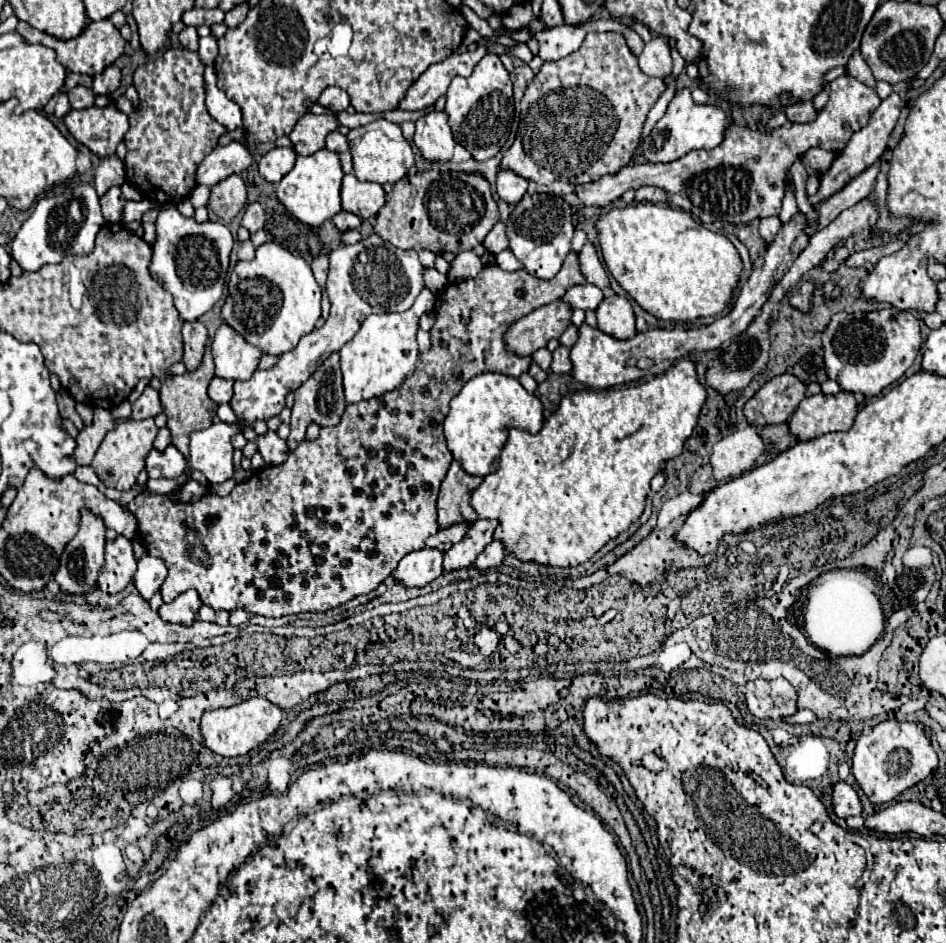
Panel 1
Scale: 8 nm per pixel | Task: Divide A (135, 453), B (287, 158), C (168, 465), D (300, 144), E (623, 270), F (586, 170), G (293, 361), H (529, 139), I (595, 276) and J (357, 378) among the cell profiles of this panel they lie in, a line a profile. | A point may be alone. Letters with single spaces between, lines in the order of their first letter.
A
B
C
D
E
F H
G
I
J

